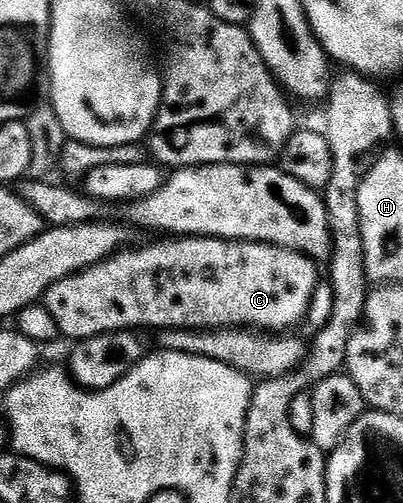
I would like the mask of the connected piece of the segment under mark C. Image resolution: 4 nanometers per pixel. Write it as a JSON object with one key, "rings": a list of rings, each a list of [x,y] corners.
{"rings":[[[164,236],[159,239],[161,242],[152,242],[149,246],[140,246],[137,250],[125,248],[118,254],[107,258],[105,262],[94,264],[66,280],[58,280],[48,289],[43,296],[42,305],[58,320],[58,328],[61,335],[66,339],[79,340],[81,338],[93,338],[99,334],[112,334],[116,330],[139,331],[140,326],[153,326],[153,331],[162,330],[231,330],[233,328],[255,328],[260,332],[288,332],[291,326],[296,326],[305,321],[308,317],[311,298],[322,282],[322,274],[318,271],[317,263],[313,262],[305,254],[299,254],[293,250],[287,250],[281,246],[272,246],[269,242],[230,242],[226,238],[190,238],[187,236]]]}

